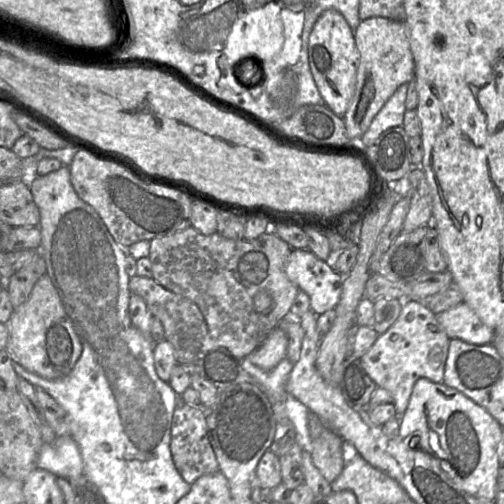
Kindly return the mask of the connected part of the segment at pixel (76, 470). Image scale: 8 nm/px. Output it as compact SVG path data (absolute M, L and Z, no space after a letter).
M70 436L55 437L53 442L42 444L36 466L47 470L57 478L75 479L84 477L79 447Z

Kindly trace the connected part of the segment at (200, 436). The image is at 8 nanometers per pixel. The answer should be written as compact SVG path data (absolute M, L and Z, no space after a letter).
M180 397L174 408L171 424L170 451L175 468L185 482L193 484L203 475L219 471L206 423L206 413L200 406L192 406Z

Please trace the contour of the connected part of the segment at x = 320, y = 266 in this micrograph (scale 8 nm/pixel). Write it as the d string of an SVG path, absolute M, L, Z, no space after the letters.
M293 249L285 265L288 279L308 294L310 309L317 315L335 309L342 292L343 278L309 249Z

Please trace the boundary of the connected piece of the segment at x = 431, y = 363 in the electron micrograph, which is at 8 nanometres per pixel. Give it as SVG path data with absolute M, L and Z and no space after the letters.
M404 300L397 320L390 328L378 335L375 343L361 358L361 364L377 387L384 388L393 397L396 415L403 415L409 404L413 386L419 378L427 378L434 383L442 383L450 338L433 314L422 301Z

